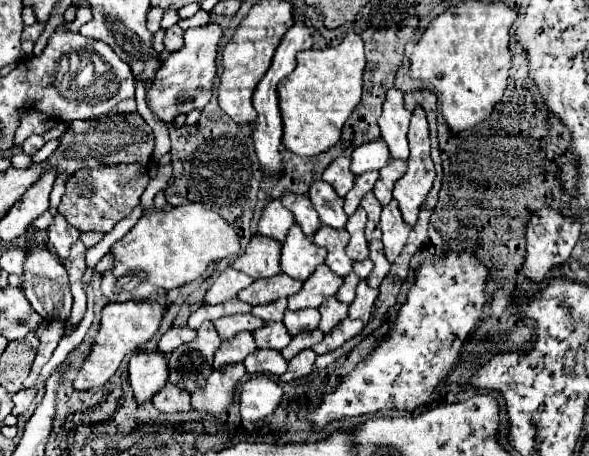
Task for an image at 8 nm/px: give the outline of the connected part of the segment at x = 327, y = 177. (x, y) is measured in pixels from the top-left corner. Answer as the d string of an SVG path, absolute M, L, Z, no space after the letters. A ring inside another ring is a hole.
M337 157L325 171L323 171L323 181L327 181L337 193L339 197L345 197L347 191L351 191L353 187L353 173L351 173L351 159L347 157Z

